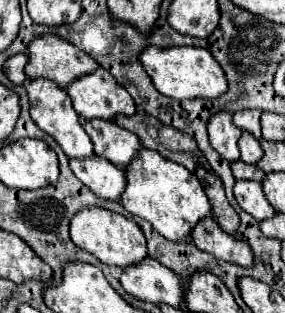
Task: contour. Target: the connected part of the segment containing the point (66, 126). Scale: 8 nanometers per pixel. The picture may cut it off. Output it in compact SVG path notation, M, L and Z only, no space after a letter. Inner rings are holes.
M28 82L26 90L30 96L32 120L38 124L40 130L50 134L60 144L60 148L64 150L64 154L68 158L90 158L90 156L94 156L94 144L92 144L90 136L84 132L84 128L80 124L80 116L76 114L72 100L68 98L68 92L64 88L52 86L50 82Z

